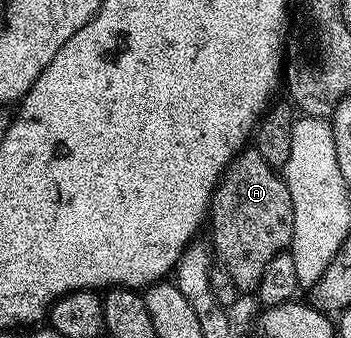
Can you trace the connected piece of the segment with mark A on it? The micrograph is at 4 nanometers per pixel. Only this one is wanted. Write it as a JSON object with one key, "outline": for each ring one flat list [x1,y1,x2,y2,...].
{"outline":[[256,150,238,152,217,182,207,220,213,223,211,252,216,263,231,274,238,293,252,293,261,283,263,270,293,243,295,214,284,175,268,165]]}

